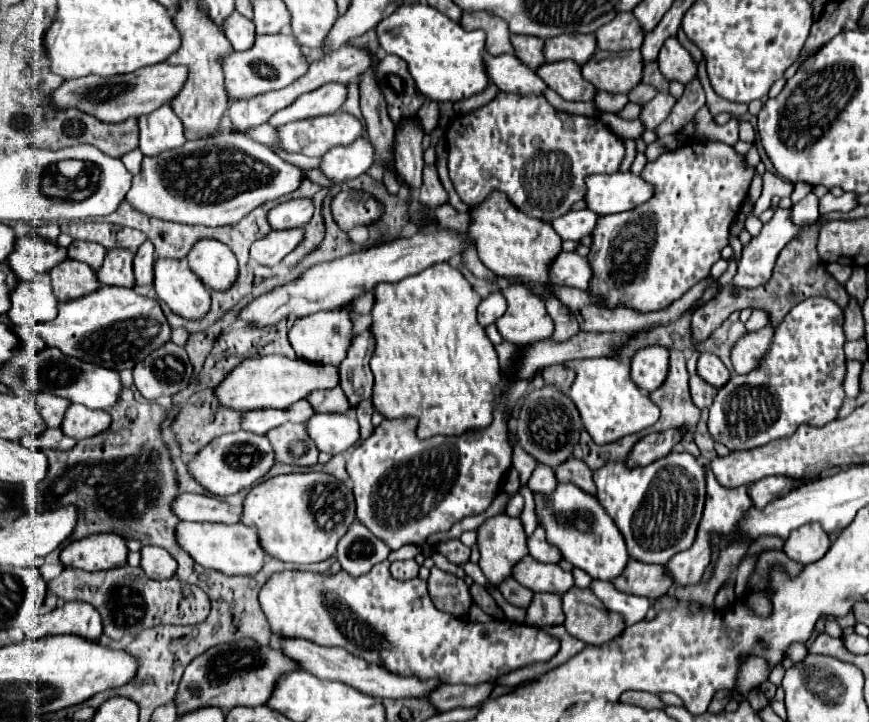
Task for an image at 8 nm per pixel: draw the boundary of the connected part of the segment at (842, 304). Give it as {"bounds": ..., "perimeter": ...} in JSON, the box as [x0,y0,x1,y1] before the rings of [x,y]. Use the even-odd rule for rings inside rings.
{"bounds":[692,223,850,341],"perimeter":[[[818,223],[808,225],[802,229],[802,233],[798,233],[798,237],[794,237],[794,241],[790,241],[786,245],[786,249],[782,249],[782,253],[778,255],[774,273],[770,277],[770,281],[762,287],[756,289],[742,289],[742,287],[734,287],[734,285],[726,285],[712,301],[708,301],[704,307],[698,307],[692,313],[692,335],[696,341],[704,341],[730,313],[734,311],[742,311],[742,309],[762,309],[768,313],[770,325],[776,329],[782,323],[782,317],[786,317],[786,313],[798,305],[800,301],[808,299],[808,297],[828,297],[832,299],[840,309],[846,309],[846,303],[850,301],[850,295],[846,293],[844,285],[840,285],[836,279],[832,279],[832,275],[826,271],[822,259],[816,253],[816,241],[818,241]],[[816,275],[818,275],[818,289],[816,289]],[[800,287],[802,287],[802,299],[800,299]]]}

